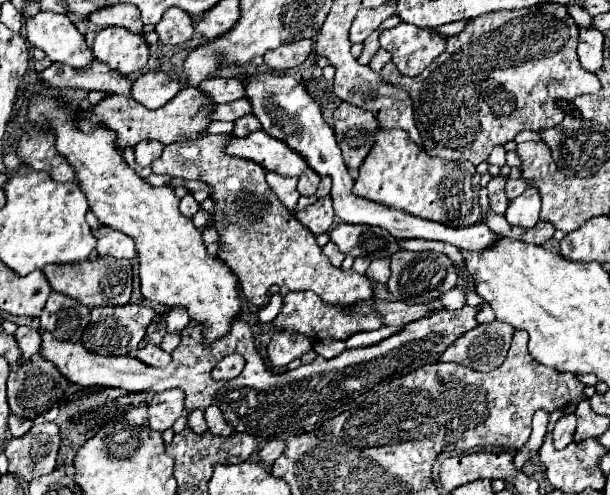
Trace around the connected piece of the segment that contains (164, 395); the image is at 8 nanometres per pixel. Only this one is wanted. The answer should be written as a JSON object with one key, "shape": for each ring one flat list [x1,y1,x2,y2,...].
{"shape":[[174,388,174,390,158,392,148,404,150,428,164,432,182,416,182,412,184,412,184,392,182,390]]}

